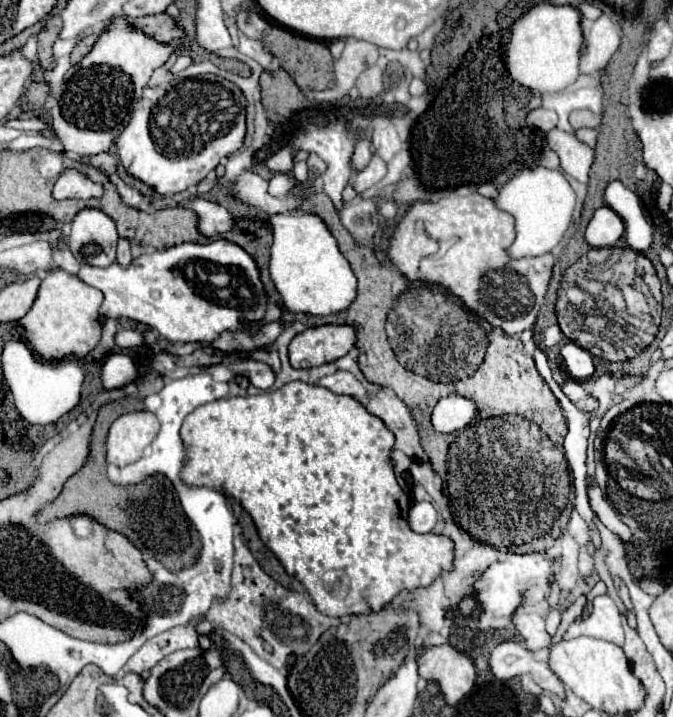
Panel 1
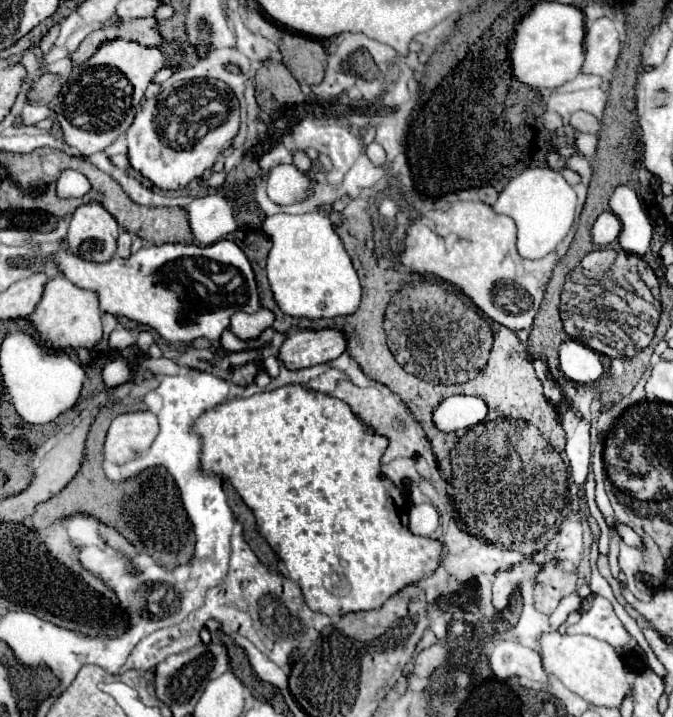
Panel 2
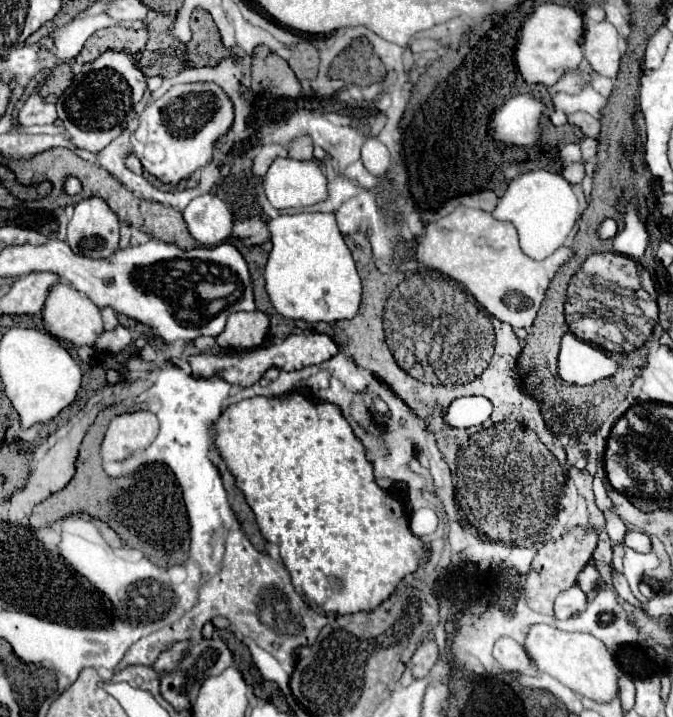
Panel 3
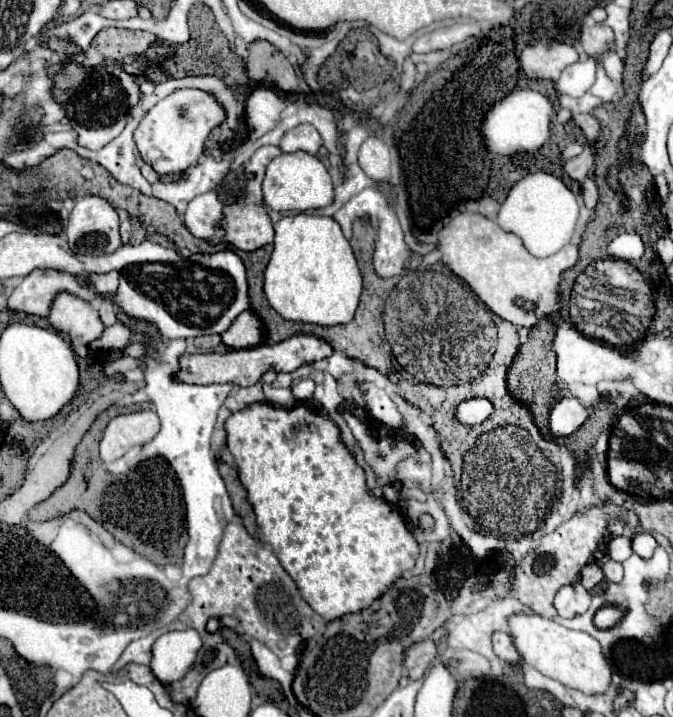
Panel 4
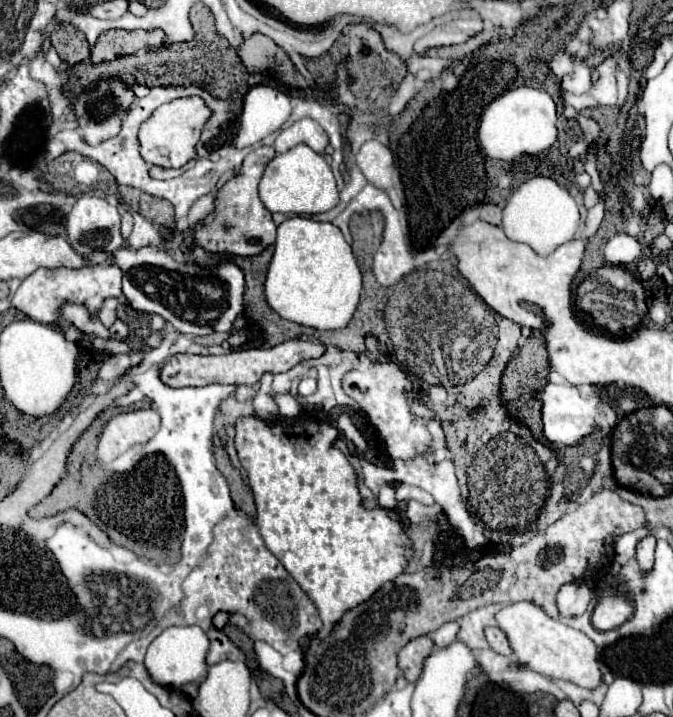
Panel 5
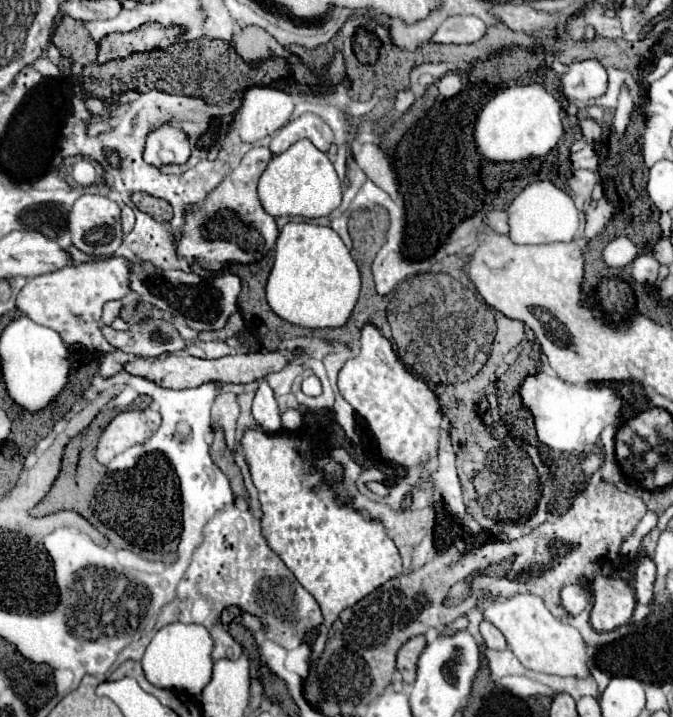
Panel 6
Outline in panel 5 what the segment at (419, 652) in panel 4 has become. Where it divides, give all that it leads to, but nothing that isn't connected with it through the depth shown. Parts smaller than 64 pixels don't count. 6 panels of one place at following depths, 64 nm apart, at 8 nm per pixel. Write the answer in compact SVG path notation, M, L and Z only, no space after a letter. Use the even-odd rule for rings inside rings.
M418 636L410 640L400 652L398 652L398 666L404 672L404 678L408 682L416 682L422 672L422 660L432 652L434 642L428 636Z

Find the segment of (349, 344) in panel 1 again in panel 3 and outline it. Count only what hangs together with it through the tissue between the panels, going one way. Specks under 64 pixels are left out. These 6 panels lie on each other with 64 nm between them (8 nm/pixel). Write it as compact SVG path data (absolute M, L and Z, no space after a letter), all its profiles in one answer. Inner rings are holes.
M312 332L312 334L292 334L292 336L284 338L282 344L270 344L266 348L256 348L256 350L248 350L248 352L244 350L244 352L234 352L234 354L224 354L224 356L196 354L196 356L190 356L188 362L192 366L194 378L220 376L222 380L226 380L230 384L238 382L240 386L252 386L272 366L286 370L286 372L292 372L292 370L300 370L300 368L310 366L310 364L320 364L336 354L338 354L338 346L334 344L334 340L330 336Z

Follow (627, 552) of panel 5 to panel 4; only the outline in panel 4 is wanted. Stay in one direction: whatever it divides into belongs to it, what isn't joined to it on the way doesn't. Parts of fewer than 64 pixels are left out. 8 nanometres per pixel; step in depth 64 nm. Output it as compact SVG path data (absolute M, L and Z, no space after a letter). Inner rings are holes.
M618 536L610 540L612 546L608 546L608 550L612 552L610 558L616 562L624 562L628 556L632 556L632 538L628 536Z

